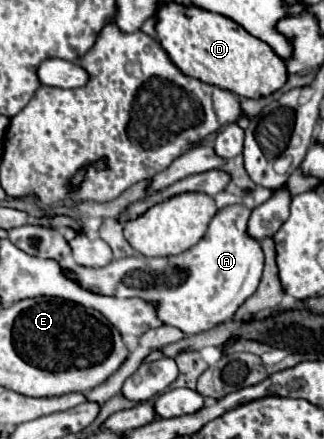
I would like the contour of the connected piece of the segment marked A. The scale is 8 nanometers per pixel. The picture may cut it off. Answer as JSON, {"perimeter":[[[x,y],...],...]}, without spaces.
{"perimeter":[[[244,203],[226,205],[220,209],[206,235],[180,255],[168,257],[142,257],[130,255],[114,259],[102,269],[90,269],[76,265],[70,269],[70,277],[78,279],[84,289],[112,297],[138,297],[156,307],[156,315],[162,323],[178,327],[186,335],[202,333],[218,323],[228,321],[236,309],[256,291],[262,277],[264,253],[260,241],[248,233],[250,209]]]}

